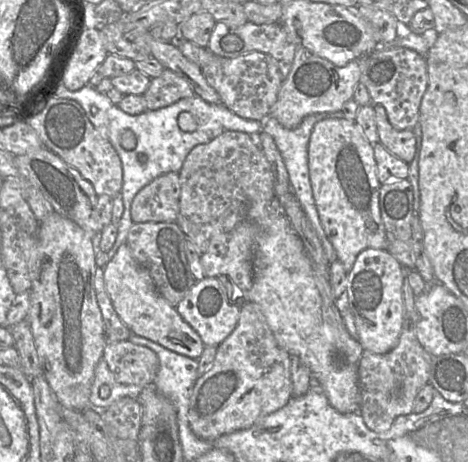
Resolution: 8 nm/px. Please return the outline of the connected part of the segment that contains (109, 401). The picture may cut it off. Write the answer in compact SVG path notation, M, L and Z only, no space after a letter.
M101 360L94 374L90 404L98 410L105 410L125 397L138 396L148 387L150 386L124 385L118 383L107 363Z

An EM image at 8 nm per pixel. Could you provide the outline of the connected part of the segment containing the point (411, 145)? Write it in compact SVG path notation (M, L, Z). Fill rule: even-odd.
M374 105L379 144L399 159L411 163L414 159L418 137L412 130L397 130L389 122L385 109Z

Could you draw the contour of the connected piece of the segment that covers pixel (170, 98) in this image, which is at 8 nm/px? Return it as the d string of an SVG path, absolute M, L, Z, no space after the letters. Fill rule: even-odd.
M165 69L160 76L151 78L143 97L146 111L154 111L194 95L190 82L173 71Z

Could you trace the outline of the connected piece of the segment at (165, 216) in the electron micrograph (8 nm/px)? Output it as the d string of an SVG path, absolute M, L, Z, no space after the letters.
M179 171L169 172L144 186L135 195L130 206L133 223L175 222L180 191Z

